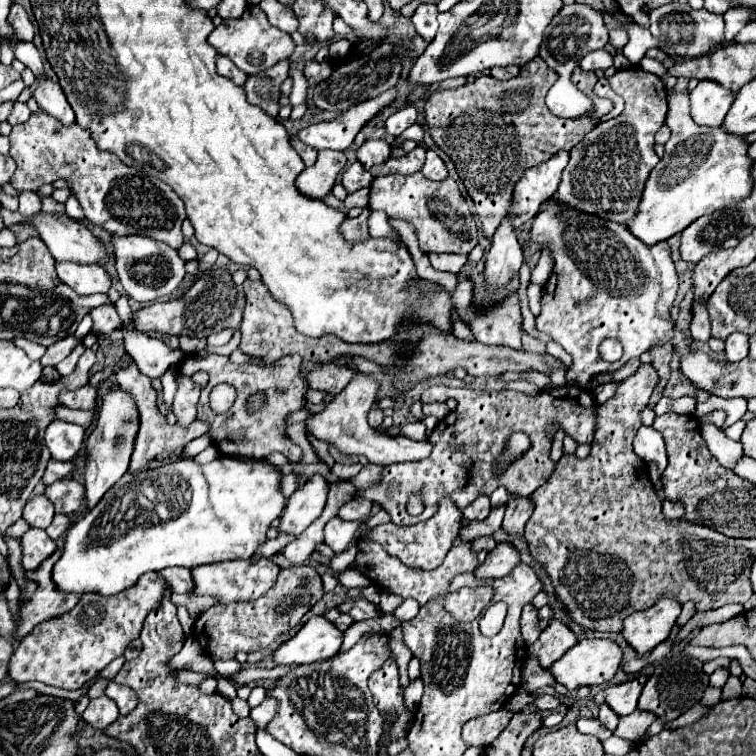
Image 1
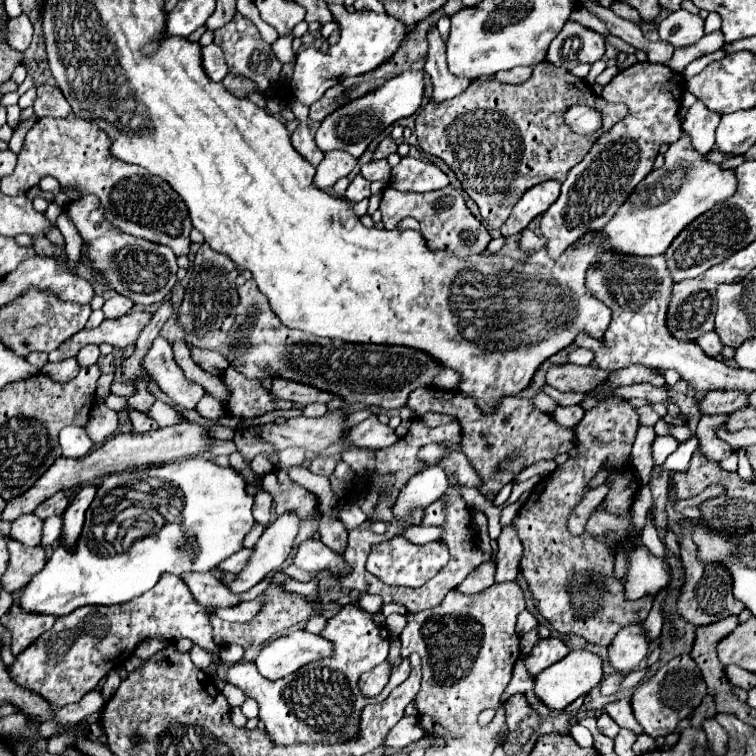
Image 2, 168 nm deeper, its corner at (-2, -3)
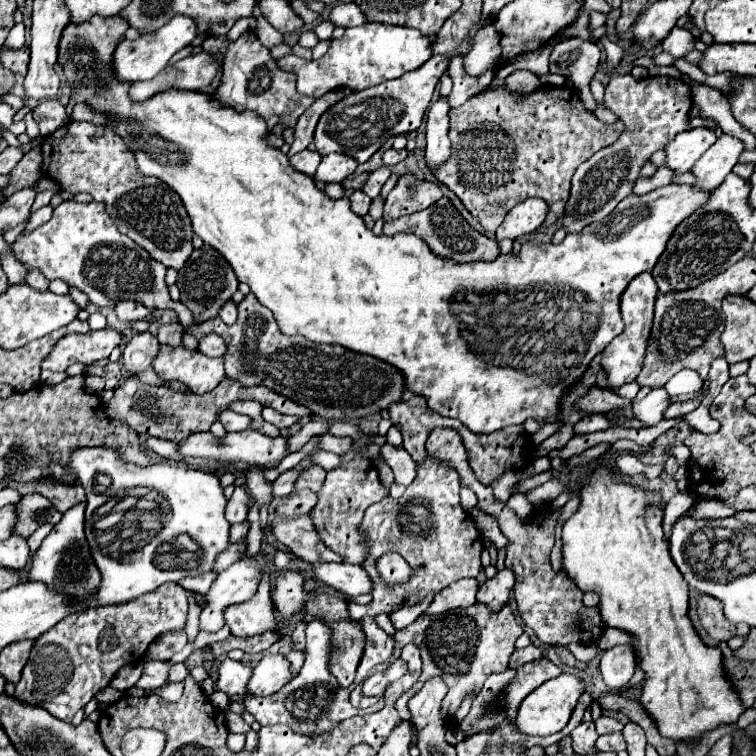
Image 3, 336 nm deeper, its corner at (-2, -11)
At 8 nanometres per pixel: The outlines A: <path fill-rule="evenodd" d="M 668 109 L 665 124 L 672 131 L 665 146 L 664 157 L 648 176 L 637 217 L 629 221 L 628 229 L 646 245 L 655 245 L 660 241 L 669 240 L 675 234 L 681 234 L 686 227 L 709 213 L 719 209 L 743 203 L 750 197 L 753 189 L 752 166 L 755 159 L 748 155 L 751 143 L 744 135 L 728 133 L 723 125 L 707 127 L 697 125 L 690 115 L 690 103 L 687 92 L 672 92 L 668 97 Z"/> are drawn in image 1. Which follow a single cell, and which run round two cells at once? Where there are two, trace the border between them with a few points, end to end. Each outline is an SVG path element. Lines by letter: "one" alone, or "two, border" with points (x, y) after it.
A: one

